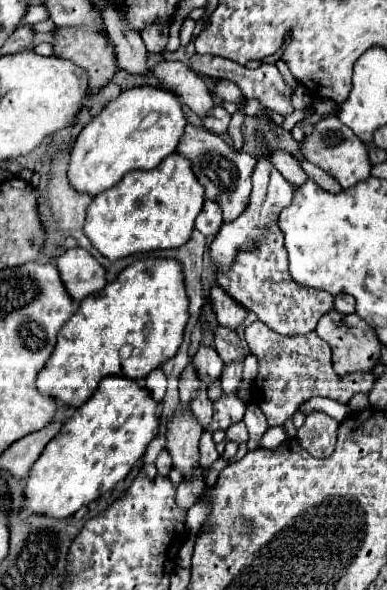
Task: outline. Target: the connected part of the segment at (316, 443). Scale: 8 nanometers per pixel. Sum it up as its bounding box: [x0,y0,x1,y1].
[297,410,339,458]

